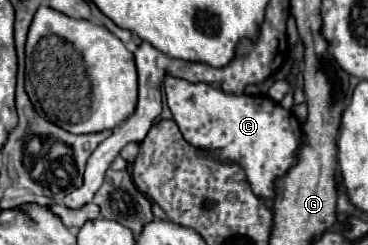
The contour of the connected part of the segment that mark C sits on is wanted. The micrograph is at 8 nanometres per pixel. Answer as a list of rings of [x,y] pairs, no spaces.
[[[174,77],[164,79],[164,91],[174,121],[188,143],[206,149],[216,159],[238,163],[258,197],[274,197],[274,181],[296,163],[296,151],[300,149],[302,129],[292,111],[282,109],[270,97],[228,95],[212,85],[192,85]]]

